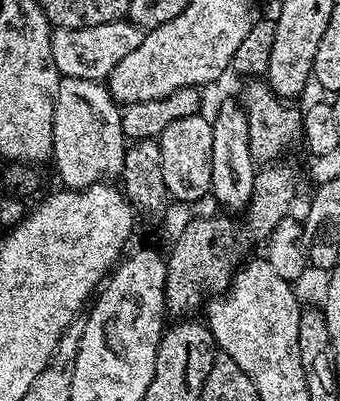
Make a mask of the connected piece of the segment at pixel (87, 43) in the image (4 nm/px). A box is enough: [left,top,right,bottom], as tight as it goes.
[51,18,144,82]

